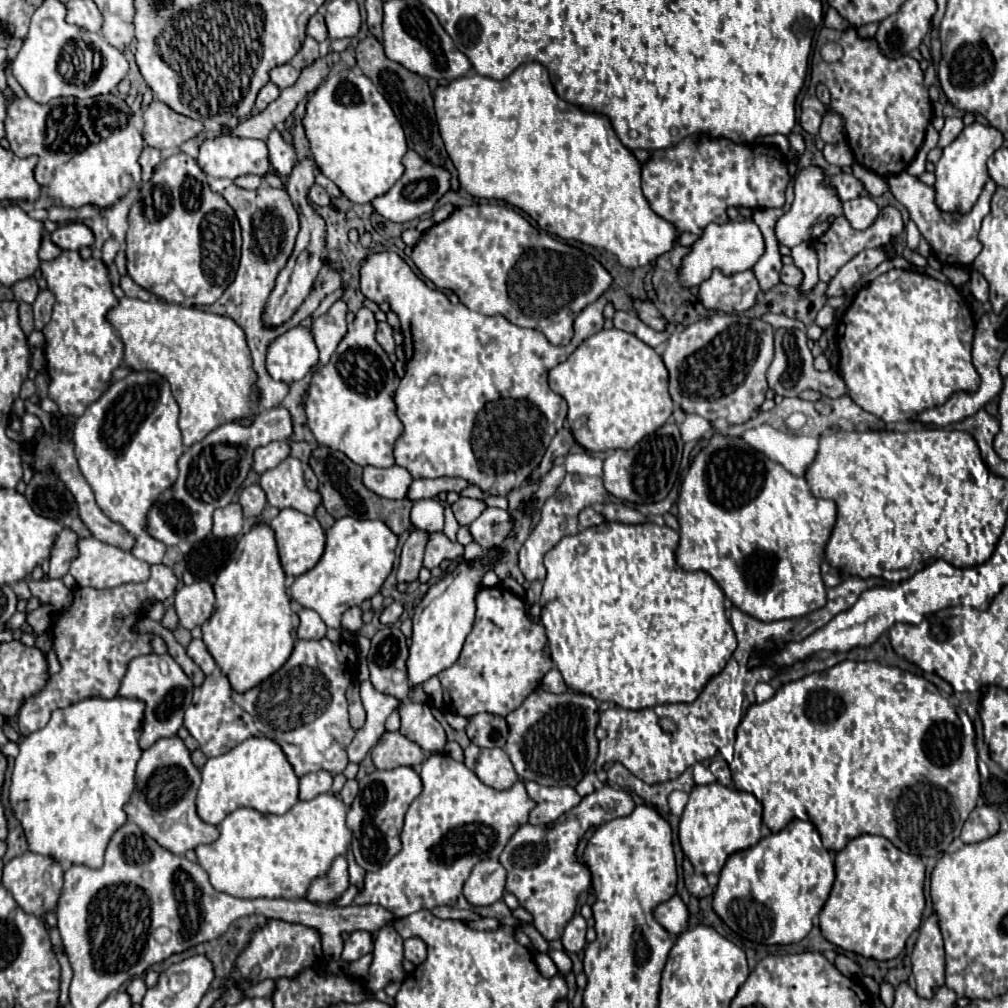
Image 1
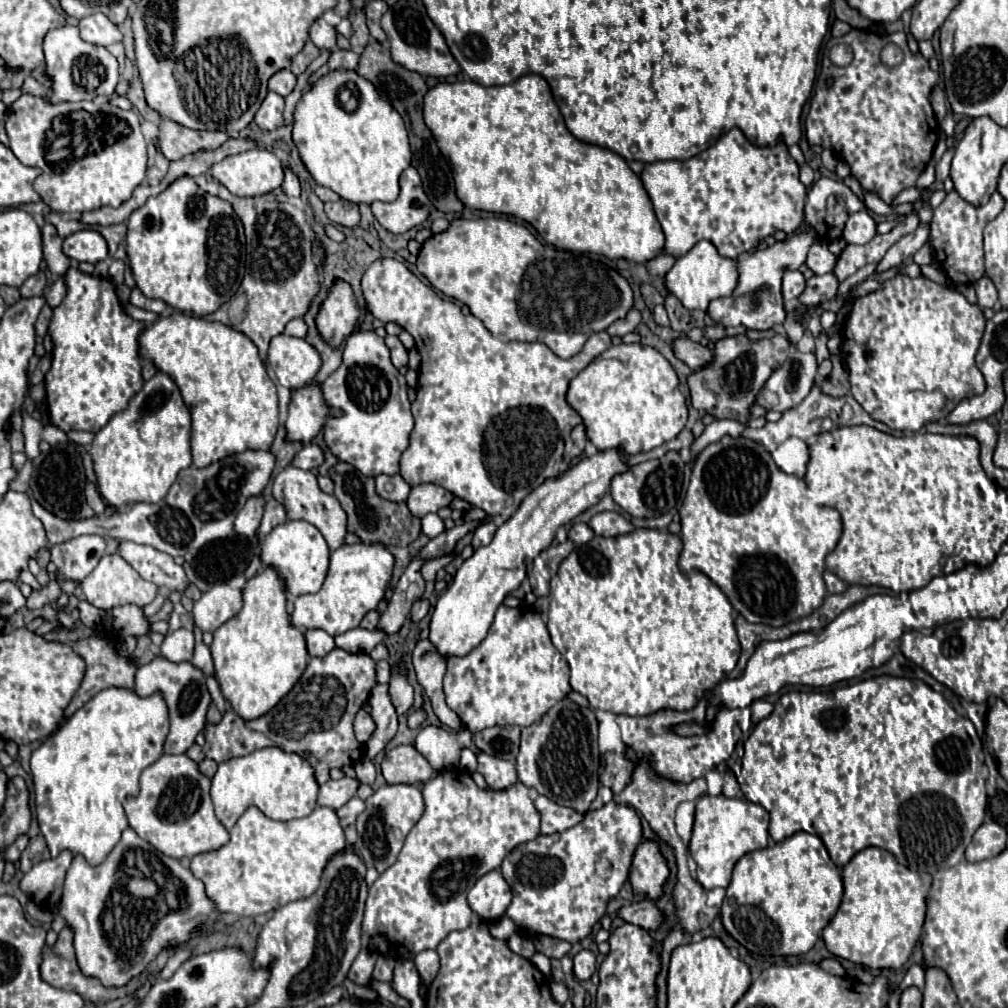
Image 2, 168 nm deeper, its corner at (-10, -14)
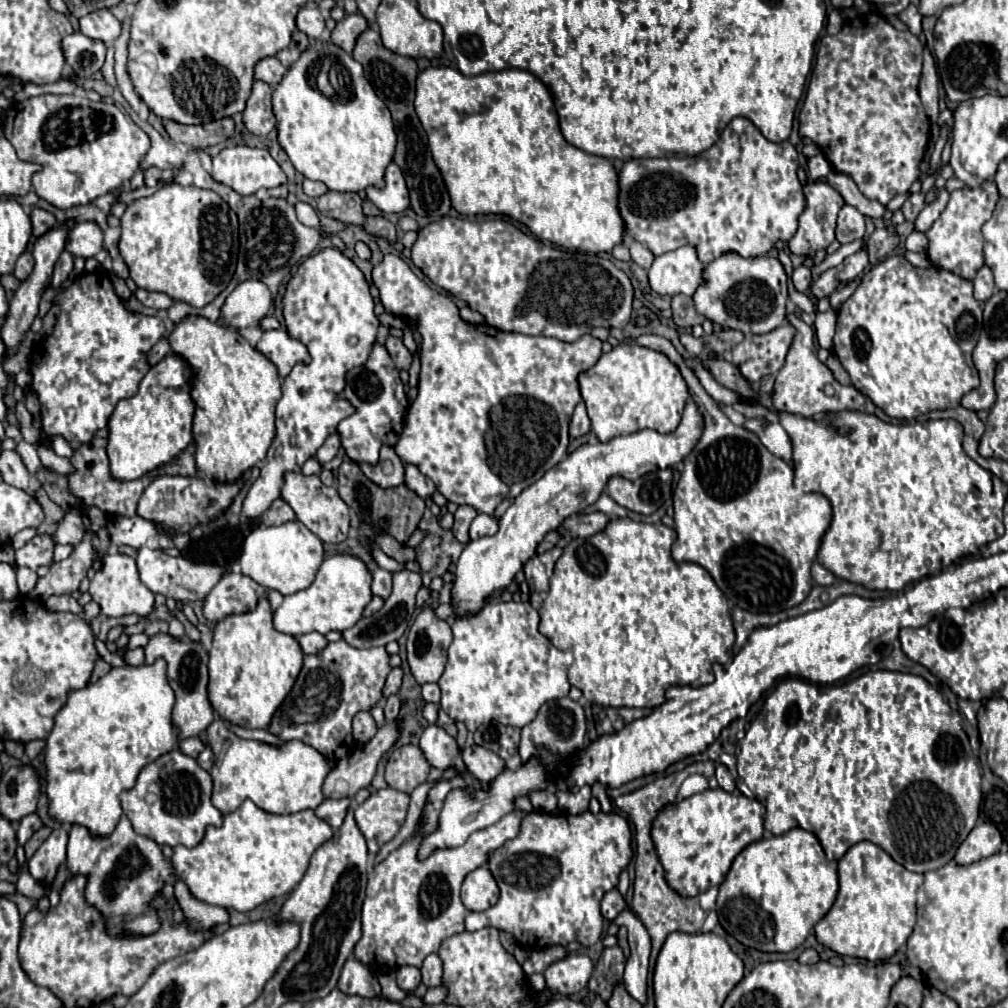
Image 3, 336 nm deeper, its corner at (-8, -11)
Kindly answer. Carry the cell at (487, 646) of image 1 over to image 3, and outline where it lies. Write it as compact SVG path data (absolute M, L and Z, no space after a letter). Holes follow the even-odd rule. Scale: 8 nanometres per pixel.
M495 602L485 604L481 612L453 616L453 644L449 646L449 662L445 666L443 676L439 678L441 686L441 708L455 720L463 722L469 732L475 732L481 724L501 722L507 726L523 728L535 716L541 704L563 698L569 694L567 680L567 660L565 652L557 650L543 634L537 630L539 614L529 602Z

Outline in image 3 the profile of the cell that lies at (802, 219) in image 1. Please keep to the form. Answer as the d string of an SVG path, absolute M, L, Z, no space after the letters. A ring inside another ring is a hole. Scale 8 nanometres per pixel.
M725 252L725 256L705 266L705 284L697 288L693 300L701 316L723 328L741 330L743 334L767 334L785 318L787 276L777 258L741 258L737 252Z

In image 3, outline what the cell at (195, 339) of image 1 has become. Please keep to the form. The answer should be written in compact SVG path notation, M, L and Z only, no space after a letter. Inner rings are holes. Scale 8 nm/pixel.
M189 316L181 320L169 334L169 342L175 354L183 356L195 372L193 378L193 400L195 400L195 420L193 438L197 444L195 458L197 470L209 480L235 482L245 472L249 472L259 460L265 458L273 438L275 438L275 404L281 398L281 380L277 368L261 352L257 352L237 330L209 322L201 316Z

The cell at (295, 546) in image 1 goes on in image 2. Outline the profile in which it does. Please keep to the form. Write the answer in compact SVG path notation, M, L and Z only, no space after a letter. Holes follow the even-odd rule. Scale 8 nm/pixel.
M287 521L275 531L271 531L263 543L261 543L261 559L263 565L273 565L277 573L285 579L287 593L291 595L305 595L305 593L317 593L325 581L327 569L329 569L329 547L319 533L317 527L313 527L307 521Z

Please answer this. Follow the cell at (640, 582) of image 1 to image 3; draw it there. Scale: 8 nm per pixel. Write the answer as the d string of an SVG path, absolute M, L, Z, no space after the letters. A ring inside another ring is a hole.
M617 518L617 520L609 520L605 530L601 530L589 538L573 538L565 546L561 558L557 560L553 576L551 576L551 590L539 610L539 614L541 614L539 632L543 636L547 636L555 648L573 652L573 664L569 666L569 682L571 682L571 686L579 688L591 704L599 704L605 708L607 706L613 706L613 708L619 708L619 706L657 708L665 702L665 690L669 686L711 684L713 682L713 664L715 662L725 664L731 660L729 650L735 644L735 630L733 630L727 600L725 600L723 592L717 588L717 584L713 582L713 578L709 576L709 572L705 572L705 568L701 568L699 564L691 564L691 562L675 562L671 558L671 544L675 542L675 538L677 538L675 530L665 524L643 524L643 522L633 522L631 518Z

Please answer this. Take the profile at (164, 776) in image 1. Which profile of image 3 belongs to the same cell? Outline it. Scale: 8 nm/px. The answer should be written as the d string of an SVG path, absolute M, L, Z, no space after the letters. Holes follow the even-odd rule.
M179 750L167 752L155 762L147 764L131 790L125 790L119 800L123 814L131 820L137 834L155 840L157 844L187 846L193 848L201 842L207 826L221 826L223 814L211 804L213 780L207 770L203 770L197 760L185 756Z

